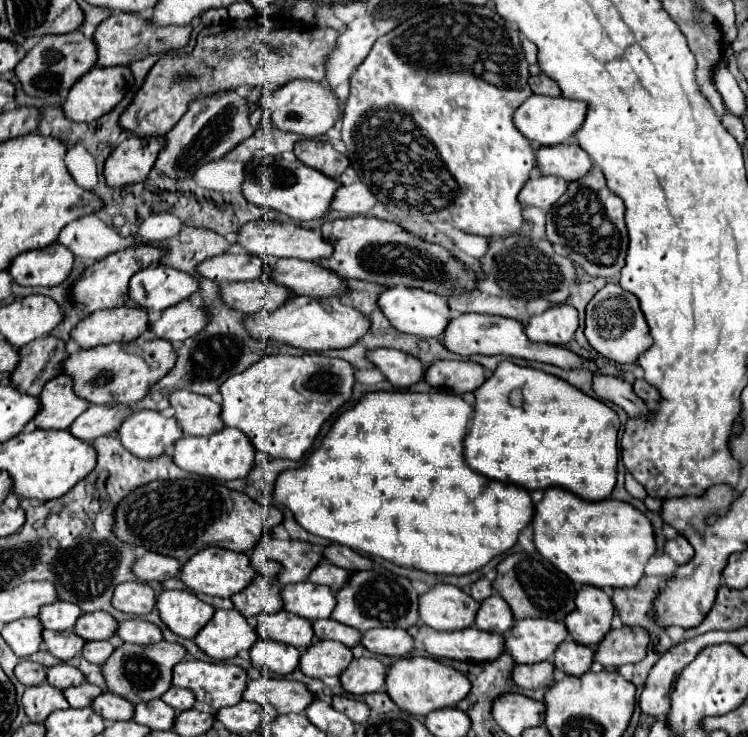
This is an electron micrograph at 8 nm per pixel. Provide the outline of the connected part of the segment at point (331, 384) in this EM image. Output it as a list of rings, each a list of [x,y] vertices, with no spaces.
[[[268,355],[246,371],[228,377],[222,387],[222,421],[236,427],[270,457],[302,459],[324,421],[352,397],[354,367],[324,355]]]

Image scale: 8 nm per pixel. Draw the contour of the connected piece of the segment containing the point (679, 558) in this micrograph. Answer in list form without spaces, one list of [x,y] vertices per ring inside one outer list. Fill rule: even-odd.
[[[678,535],[678,537],[672,539],[672,541],[668,541],[666,547],[664,547],[664,551],[666,551],[666,553],[668,553],[668,555],[678,563],[678,565],[688,563],[688,561],[692,559],[692,555],[694,555],[692,545],[690,545],[688,539],[682,537],[682,535]]]

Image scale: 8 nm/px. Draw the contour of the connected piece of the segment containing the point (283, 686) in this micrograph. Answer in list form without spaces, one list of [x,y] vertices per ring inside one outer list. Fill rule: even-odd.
[[[260,677],[248,681],[244,699],[256,701],[260,705],[272,705],[280,715],[286,715],[286,713],[304,713],[314,701],[314,695],[304,683],[294,679]]]

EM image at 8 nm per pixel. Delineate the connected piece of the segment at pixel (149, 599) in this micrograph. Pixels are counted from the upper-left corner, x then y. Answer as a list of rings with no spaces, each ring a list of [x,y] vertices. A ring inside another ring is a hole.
[[[140,581],[120,583],[114,591],[112,605],[124,613],[146,615],[156,607],[156,591],[148,583]]]

